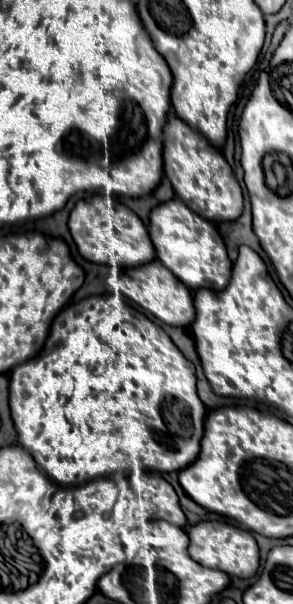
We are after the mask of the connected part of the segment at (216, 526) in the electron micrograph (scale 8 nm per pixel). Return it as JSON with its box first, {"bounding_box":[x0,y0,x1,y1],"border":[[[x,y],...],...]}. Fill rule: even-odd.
{"bounding_box":[188,522,260,578],"border":[[[200,522],[196,526],[190,526],[188,530],[190,536],[190,556],[206,566],[206,568],[214,568],[214,570],[222,570],[228,576],[238,576],[238,578],[252,578],[256,576],[258,568],[260,568],[260,552],[258,552],[258,544],[254,540],[254,536],[248,530],[242,530],[238,526],[232,526],[228,522]]]}

